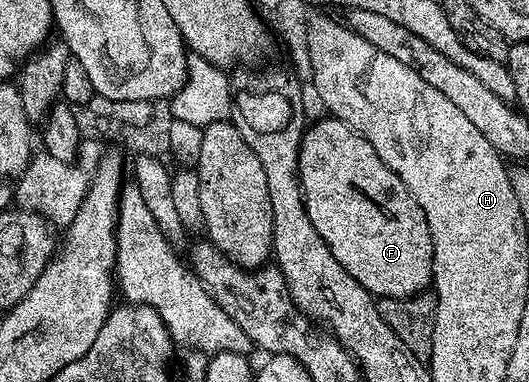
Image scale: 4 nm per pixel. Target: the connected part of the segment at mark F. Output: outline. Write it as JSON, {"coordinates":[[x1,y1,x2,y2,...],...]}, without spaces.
{"coordinates":[[332,117,324,118,319,120,314,127,313,124,306,126,305,135,301,138,301,148,297,154,297,177,301,180,305,212,311,225,327,245,331,257,335,257,335,261,339,261,339,265,343,265,343,269,347,269,347,273,351,273,351,277,355,277,355,281,359,281,359,285,363,285,363,289,367,289,374,297,402,299,421,294,433,281,433,238,429,236,427,217,423,213,423,209,419,209,419,201,415,201,415,197,411,197,407,185,403,185,403,181,399,181,397,174,381,160,379,153,375,153,375,149,371,149,371,141,364,139,359,132,352,131,343,121]]}

